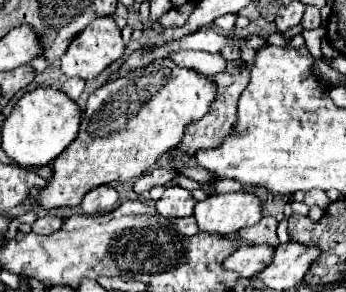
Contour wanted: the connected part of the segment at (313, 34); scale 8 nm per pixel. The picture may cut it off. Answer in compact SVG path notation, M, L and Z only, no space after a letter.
M322 24L319 28L313 29L313 30L304 30L302 36L305 40L305 43L307 45L308 50L315 58L321 58L322 52L321 52L321 42L323 39L323 35L326 35L326 24Z

